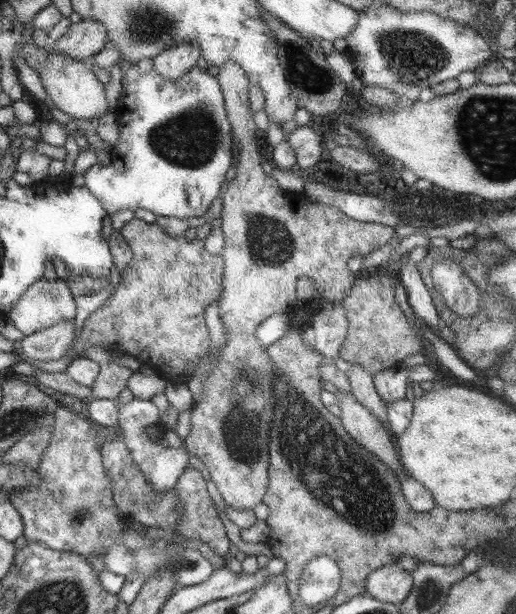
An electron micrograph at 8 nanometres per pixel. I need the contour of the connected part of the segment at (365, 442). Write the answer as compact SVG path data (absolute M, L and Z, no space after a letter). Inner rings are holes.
M339 390L335 394L336 405L342 413L339 418L348 435L366 451L373 453L398 478L404 479L406 471L398 459L393 434L352 394L346 396Z

